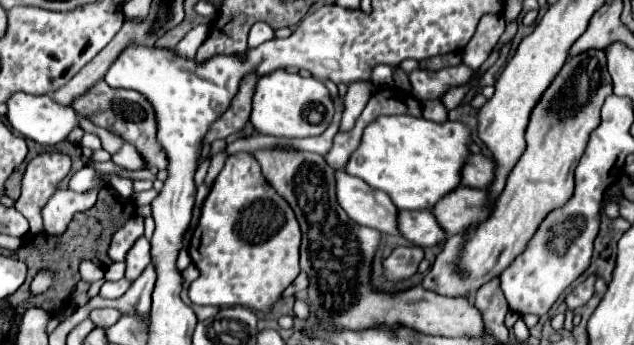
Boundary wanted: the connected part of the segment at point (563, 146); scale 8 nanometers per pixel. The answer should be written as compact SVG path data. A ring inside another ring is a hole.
M590 49L586 53L580 53L572 59L566 61L566 65L562 67L560 75L552 81L552 85L546 89L546 93L542 95L540 103L536 105L536 109L532 111L530 117L530 125L526 129L526 151L520 157L520 161L516 163L516 167L510 171L508 181L504 191L500 193L500 197L496 199L496 205L492 207L492 213L488 217L488 221L484 221L470 237L462 237L462 235L454 235L446 241L442 253L436 257L432 269L426 273L422 285L434 293L444 293L448 297L462 297L468 291L476 291L480 285L484 285L484 281L490 281L492 277L498 277L502 273L504 267L508 267L512 263L512 257L520 255L524 251L524 245L528 243L528 237L532 237L532 231L536 231L536 225L540 225L542 217L546 217L548 211L558 209L560 205L564 205L568 201L568 197L574 191L574 169L586 149L588 137L590 133L598 127L600 123L600 107L604 103L604 99L612 95L612 77L606 71L606 57L602 49ZM454 263L460 263L460 267L464 267L468 271L468 277L462 279L458 275L458 267Z

